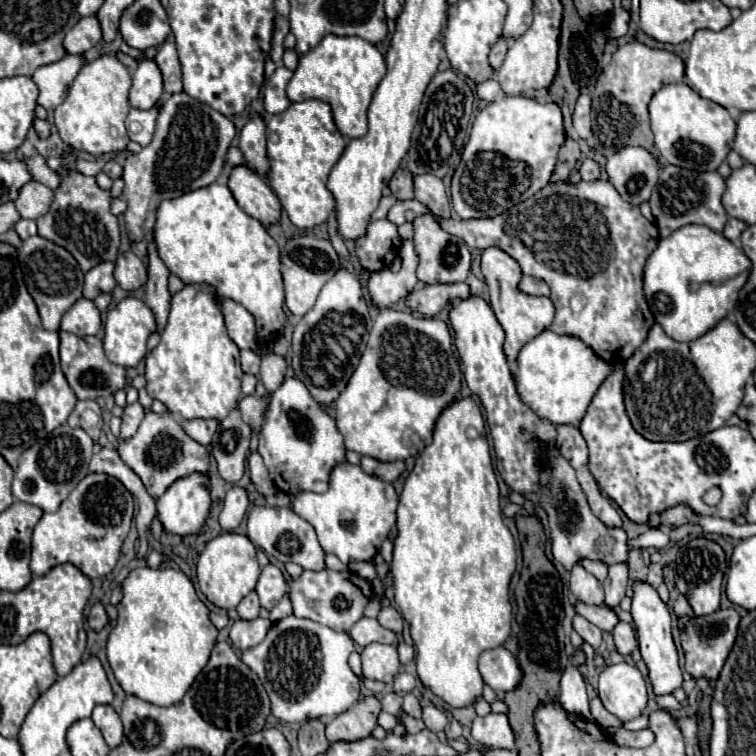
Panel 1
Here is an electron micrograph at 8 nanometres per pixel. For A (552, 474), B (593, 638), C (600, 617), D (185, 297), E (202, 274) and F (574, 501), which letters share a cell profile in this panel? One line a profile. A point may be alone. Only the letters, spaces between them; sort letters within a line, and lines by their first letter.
A F
B
C
D
E

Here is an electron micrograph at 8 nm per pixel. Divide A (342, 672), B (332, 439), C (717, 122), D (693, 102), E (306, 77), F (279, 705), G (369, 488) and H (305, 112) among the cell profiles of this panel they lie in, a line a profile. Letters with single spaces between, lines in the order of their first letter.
A F
B
C D
E
G
H

